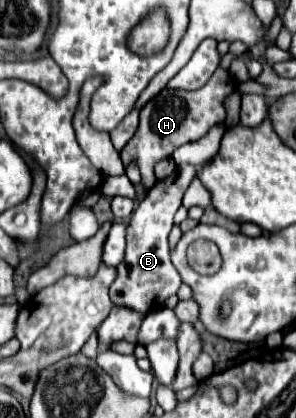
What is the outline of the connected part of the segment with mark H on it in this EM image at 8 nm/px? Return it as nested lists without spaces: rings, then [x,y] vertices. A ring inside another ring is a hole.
[[[217,68],[209,82],[201,86],[199,90],[173,90],[165,88],[161,90],[153,100],[149,100],[141,110],[141,122],[137,128],[137,134],[127,142],[127,146],[121,150],[121,160],[127,166],[129,162],[135,162],[141,170],[143,186],[149,190],[155,184],[155,164],[169,158],[173,150],[177,150],[181,144],[187,144],[191,140],[203,138],[215,124],[225,122],[225,98],[235,90],[235,82],[231,80],[229,72],[223,68]]]

